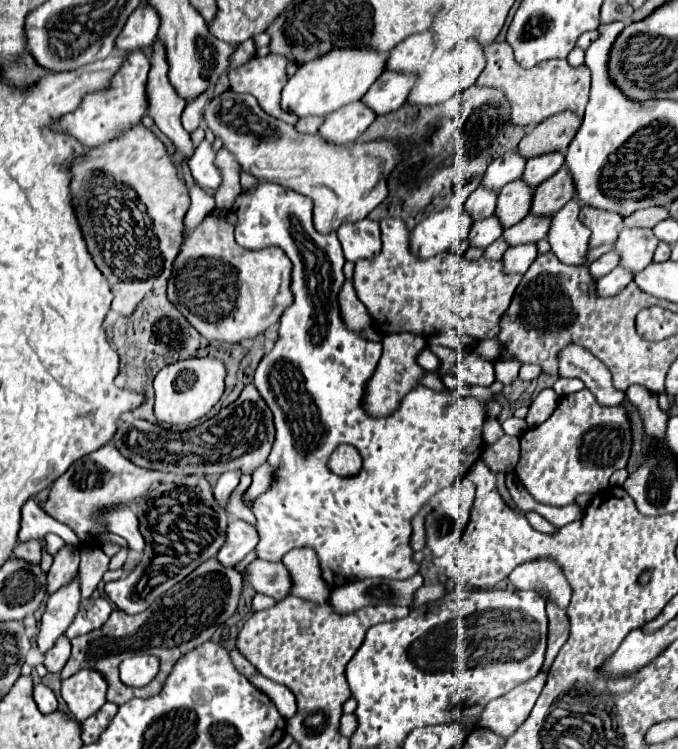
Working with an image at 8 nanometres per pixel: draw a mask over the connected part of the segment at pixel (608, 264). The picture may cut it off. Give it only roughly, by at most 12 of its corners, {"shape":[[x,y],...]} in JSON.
{"shape":[[616,250],[602,254],[590,264],[590,276],[612,272],[618,266]]}

